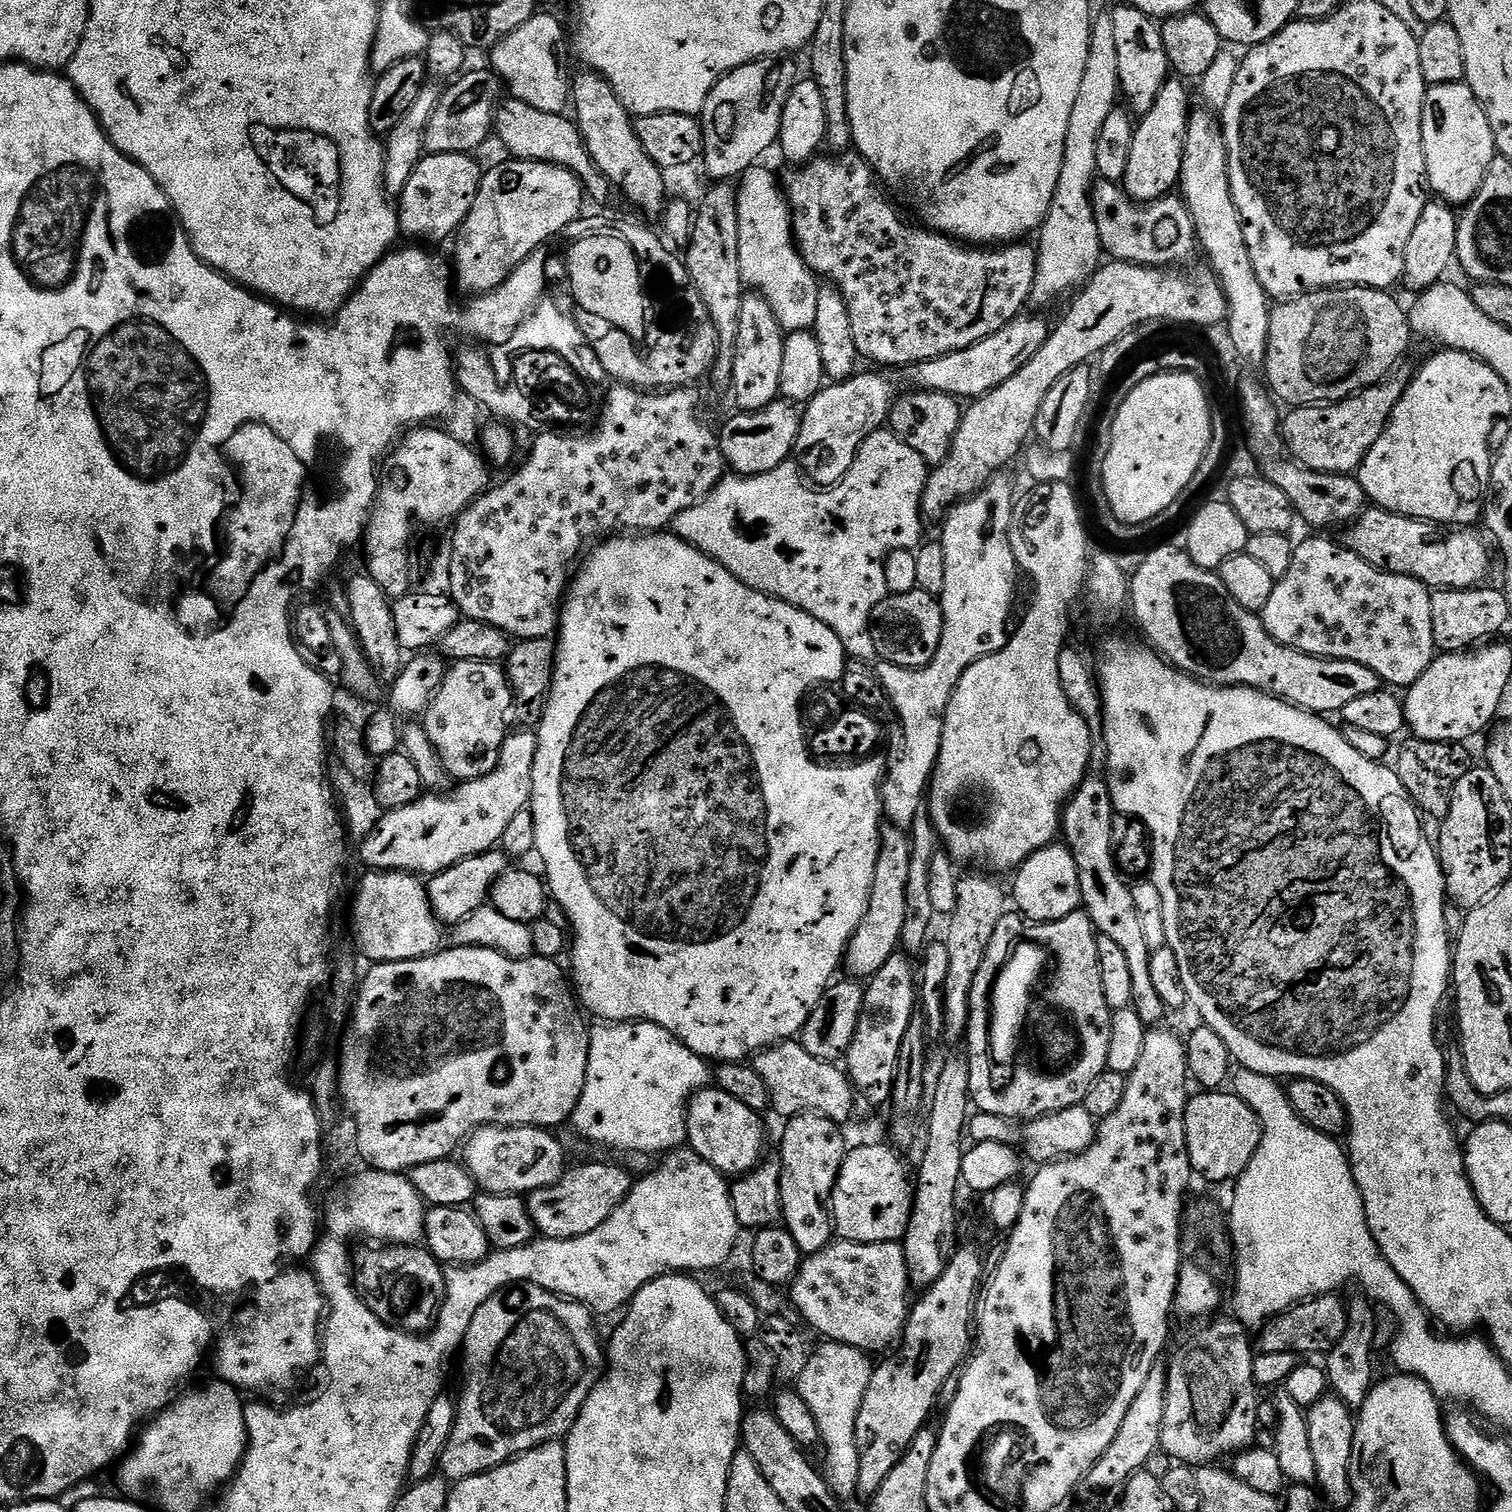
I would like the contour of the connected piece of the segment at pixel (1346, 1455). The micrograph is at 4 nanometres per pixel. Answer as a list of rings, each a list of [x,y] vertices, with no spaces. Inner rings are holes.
[[[1325,1394],[1315,1405],[1307,1409],[1310,1430],[1310,1450],[1314,1450],[1316,1484],[1319,1491],[1332,1504],[1347,1505],[1352,1491],[1349,1466],[1352,1464],[1352,1443],[1356,1433],[1353,1409],[1344,1405],[1335,1394]]]

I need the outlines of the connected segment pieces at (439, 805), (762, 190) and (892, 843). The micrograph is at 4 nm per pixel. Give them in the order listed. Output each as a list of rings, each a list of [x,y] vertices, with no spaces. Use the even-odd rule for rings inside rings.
[[[535,731],[505,735],[500,760],[493,772],[477,780],[463,781],[456,796],[424,794],[410,806],[385,811],[375,830],[363,837],[361,858],[372,870],[411,872],[431,878],[467,856],[493,851],[514,814],[529,807],[535,753]]]
[[[759,168],[739,177],[736,190],[740,278],[770,302],[785,333],[807,332],[818,314],[818,277],[806,266],[792,238],[792,218],[781,181],[770,169]]]
[[[891,822],[880,825],[880,853],[874,870],[874,886],[870,890],[870,902],[858,930],[848,943],[846,968],[856,978],[870,978],[897,951],[902,934],[902,921],[906,918],[906,881],[910,875],[910,836],[905,829]]]

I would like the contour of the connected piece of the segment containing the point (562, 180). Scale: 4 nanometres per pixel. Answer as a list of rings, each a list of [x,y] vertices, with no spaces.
[[[515,158],[505,159],[505,164],[500,164],[497,168],[492,168],[483,173],[480,178],[480,189],[474,198],[474,206],[470,206],[470,214],[464,220],[462,231],[459,233],[456,244],[456,276],[460,279],[460,284],[466,291],[472,292],[468,294],[483,294],[486,292],[493,292],[494,289],[499,288],[501,284],[509,283],[511,272],[512,274],[517,271],[519,264],[527,258],[528,255],[534,254],[536,251],[543,249],[546,242],[551,236],[556,236],[565,231],[575,219],[578,219],[585,211],[584,204],[586,205],[586,193],[584,185],[581,184],[575,174],[570,170],[566,170],[562,166],[554,166],[546,162],[534,162],[533,160],[518,160]]]

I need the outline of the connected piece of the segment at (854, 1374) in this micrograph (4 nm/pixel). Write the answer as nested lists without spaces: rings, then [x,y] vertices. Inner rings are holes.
[[[835,1342],[821,1343],[821,1348],[811,1353],[806,1362],[806,1370],[802,1370],[798,1384],[801,1389],[808,1388],[806,1399],[814,1418],[818,1422],[821,1441],[828,1443],[828,1452],[836,1456],[836,1476],[848,1488],[855,1490],[858,1486],[858,1446],[856,1445],[856,1423],[858,1410],[862,1406],[862,1398],[866,1394],[866,1386],[870,1386],[870,1378],[874,1367],[873,1361],[861,1348],[851,1348],[849,1344]]]

